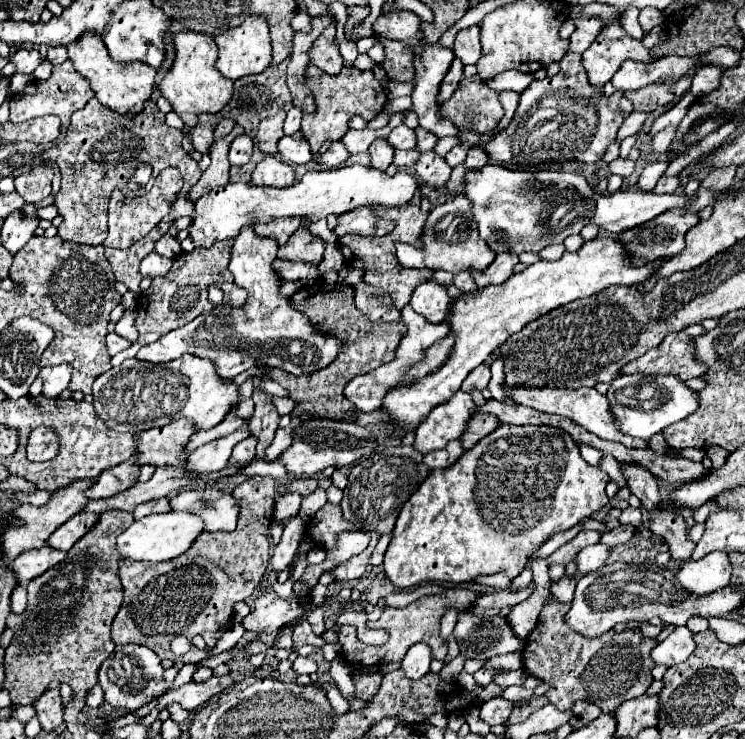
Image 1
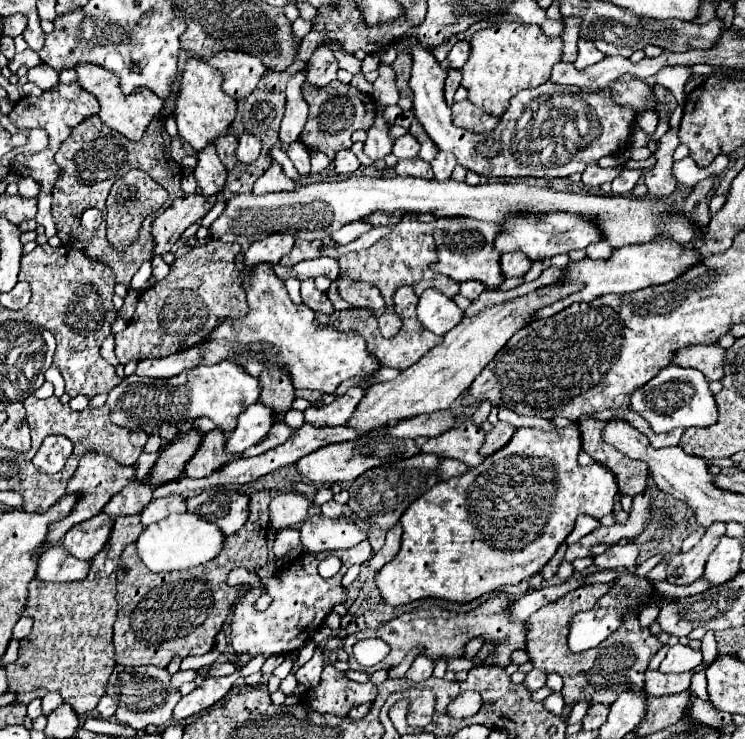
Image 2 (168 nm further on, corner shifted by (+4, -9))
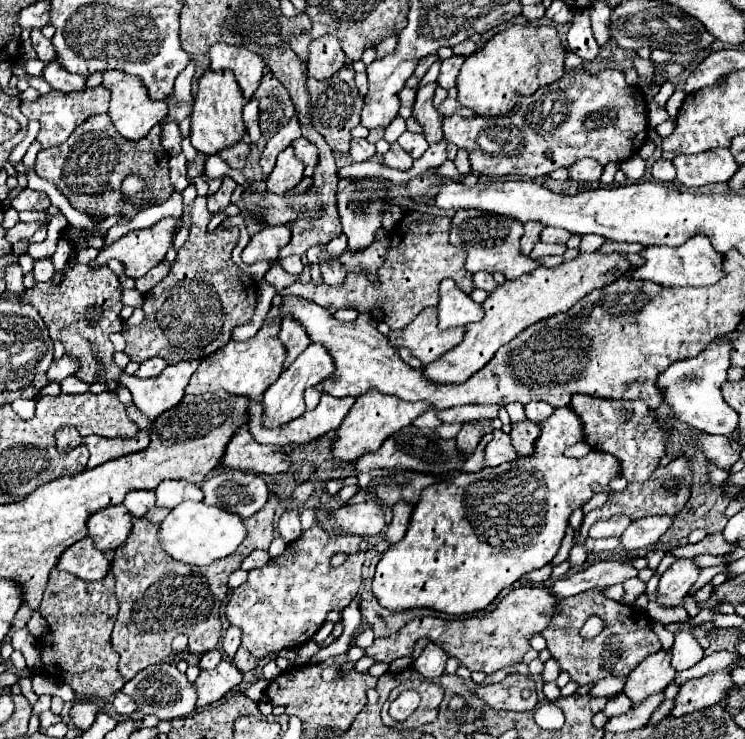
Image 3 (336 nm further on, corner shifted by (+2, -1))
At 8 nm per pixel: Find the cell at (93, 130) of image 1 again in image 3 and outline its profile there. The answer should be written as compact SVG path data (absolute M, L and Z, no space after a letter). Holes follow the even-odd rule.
M107 114L91 116L79 125L69 138L69 142L41 150L37 154L35 172L39 178L49 180L57 186L57 190L67 196L69 204L79 212L103 212L107 216L123 214L118 224L130 221L140 210L153 204L164 203L171 194L173 186L169 182L169 154L161 148L161 126L155 126L147 138L129 142L115 130L111 118ZM125 176L139 176L145 180L147 190L129 198L123 198L121 182Z

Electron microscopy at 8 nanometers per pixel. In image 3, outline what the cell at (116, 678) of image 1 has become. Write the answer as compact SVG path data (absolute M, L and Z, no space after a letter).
M161 662L155 664L151 668L145 668L143 672L135 674L133 680L129 680L121 692L127 692L137 704L139 704L139 712L137 716L145 716L145 714L155 714L159 720L173 720L173 718L185 718L189 714L195 712L195 700L197 700L197 692L195 692L195 684L191 684L187 680L185 674L181 674L173 664L169 662Z

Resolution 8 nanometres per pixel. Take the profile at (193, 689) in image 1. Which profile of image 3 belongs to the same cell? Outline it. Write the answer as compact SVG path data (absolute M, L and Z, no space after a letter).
M221 660L213 670L201 670L195 680L197 686L197 706L203 708L221 700L229 690L241 682L243 674L231 664L231 660Z

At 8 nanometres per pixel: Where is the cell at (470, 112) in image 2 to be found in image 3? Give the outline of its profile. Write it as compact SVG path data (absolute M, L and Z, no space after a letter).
M455 88L447 90L447 98L445 98L445 100L441 102L441 106L437 108L437 110L439 110L439 114L443 114L443 116L459 114L459 116L463 116L463 118L475 116L475 112L471 112L471 110L467 110L467 108L463 108L463 106L459 106L459 102L455 100L455 96L457 96L457 90L455 90Z

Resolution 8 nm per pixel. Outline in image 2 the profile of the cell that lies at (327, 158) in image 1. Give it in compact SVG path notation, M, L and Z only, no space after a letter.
M341 150L339 154L335 154L333 164L335 164L337 174L353 174L359 168L359 160L355 158L351 150Z

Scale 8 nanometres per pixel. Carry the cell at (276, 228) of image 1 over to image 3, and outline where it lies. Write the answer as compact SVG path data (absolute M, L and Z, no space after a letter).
M287 224L285 226L265 226L245 246L241 260L245 264L255 264L259 260L275 260L279 256L279 250L287 246L289 240L291 240L291 228Z

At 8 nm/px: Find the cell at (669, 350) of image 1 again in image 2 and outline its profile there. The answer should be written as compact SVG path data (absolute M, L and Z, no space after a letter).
M683 346L673 352L671 364L681 368L695 368L703 372L707 382L719 380L723 376L723 354L725 350L719 346Z

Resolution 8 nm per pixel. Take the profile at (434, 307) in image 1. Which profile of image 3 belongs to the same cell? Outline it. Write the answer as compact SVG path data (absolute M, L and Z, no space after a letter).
M447 278L439 288L439 328L455 328L467 326L471 322L479 322L483 318L481 304L473 302L459 286Z

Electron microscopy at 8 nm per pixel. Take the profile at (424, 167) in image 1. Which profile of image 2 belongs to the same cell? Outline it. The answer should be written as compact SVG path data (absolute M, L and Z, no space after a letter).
M411 158L411 160L399 160L395 166L395 172L401 176L413 176L413 178L425 178L433 180L433 168L431 164L423 162L421 158Z

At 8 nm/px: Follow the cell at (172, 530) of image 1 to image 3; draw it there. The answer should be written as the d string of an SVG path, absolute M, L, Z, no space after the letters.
M183 502L179 506L175 506L169 516L161 522L161 532L159 532L159 542L163 544L163 550L183 562L183 564L191 564L191 566L209 566L213 560L225 558L229 554L233 554L239 544L245 540L247 536L247 528L243 524L243 518L227 512L219 506L207 506L203 502Z

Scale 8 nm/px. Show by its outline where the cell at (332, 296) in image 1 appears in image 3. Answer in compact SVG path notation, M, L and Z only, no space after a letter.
M425 308L417 318L401 330L393 330L389 340L395 348L411 348L411 352L423 362L431 364L441 358L445 352L453 350L461 344L465 336L465 328L449 328L441 330L437 326L435 308Z

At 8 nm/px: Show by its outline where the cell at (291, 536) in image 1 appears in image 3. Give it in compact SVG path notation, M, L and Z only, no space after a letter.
M287 510L279 522L277 522L277 530L281 534L281 538L289 544L293 540L297 540L301 536L301 522L299 522L299 512L297 510Z

